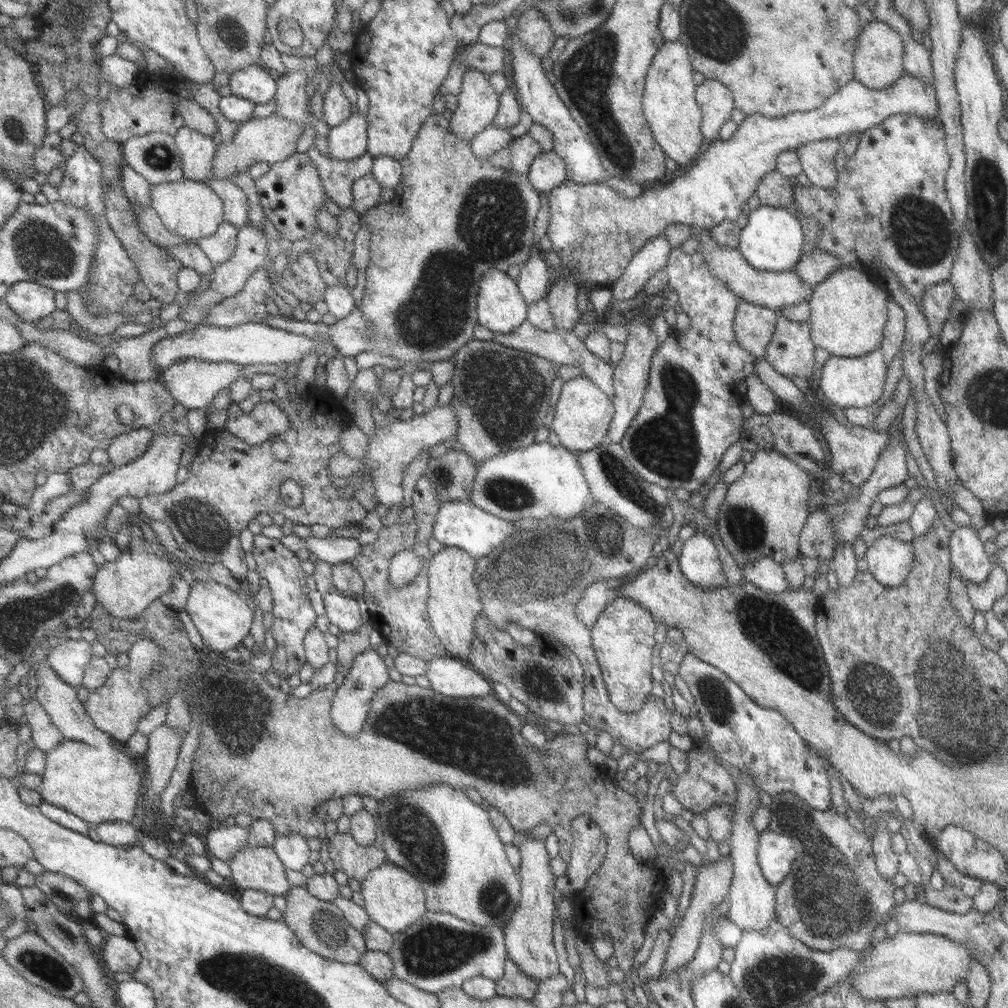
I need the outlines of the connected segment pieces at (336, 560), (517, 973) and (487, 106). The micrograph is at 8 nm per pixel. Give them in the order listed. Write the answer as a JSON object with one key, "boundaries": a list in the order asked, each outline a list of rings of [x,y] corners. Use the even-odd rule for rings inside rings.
{"boundaries":[[[[334,534],[325,538],[307,537],[304,540],[309,553],[315,554],[317,560],[329,562],[331,565],[350,563],[357,555],[361,555],[363,549],[357,538],[335,537]]],[[[508,958],[504,963],[504,973],[500,979],[495,980],[495,994],[504,997],[521,997],[531,1000],[537,989],[537,980],[531,980],[524,975],[523,970],[516,968]]],[[[465,70],[458,107],[450,118],[452,130],[460,140],[469,142],[491,124],[497,115],[500,97],[493,92],[483,72]]]]}

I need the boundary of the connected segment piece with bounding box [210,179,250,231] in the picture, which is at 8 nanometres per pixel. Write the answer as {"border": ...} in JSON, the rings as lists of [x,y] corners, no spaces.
{"border":[[[213,180],[211,188],[224,201],[224,222],[233,224],[240,231],[249,220],[249,199],[247,193],[233,180]]]}

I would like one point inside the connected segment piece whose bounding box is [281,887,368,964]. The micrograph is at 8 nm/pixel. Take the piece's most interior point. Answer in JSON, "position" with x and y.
{"position":[320,925]}

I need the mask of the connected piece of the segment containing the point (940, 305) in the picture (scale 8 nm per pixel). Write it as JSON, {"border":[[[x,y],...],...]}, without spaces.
{"border":[[[947,281],[925,287],[919,306],[923,316],[926,317],[931,336],[939,339],[938,335],[943,324],[950,318],[949,307],[955,298],[955,290]]]}

